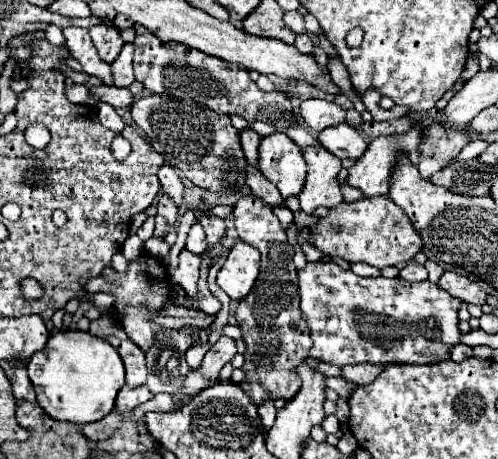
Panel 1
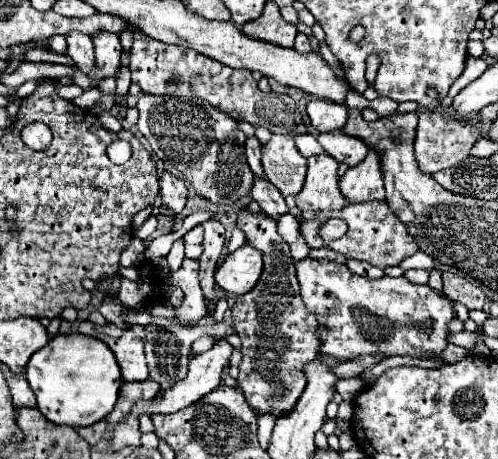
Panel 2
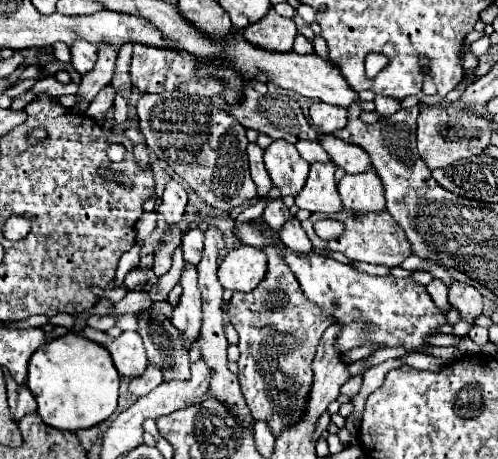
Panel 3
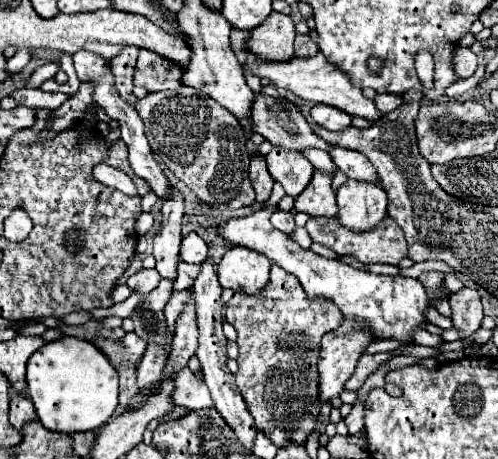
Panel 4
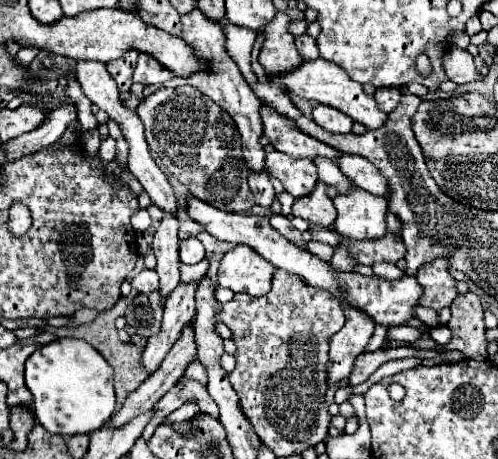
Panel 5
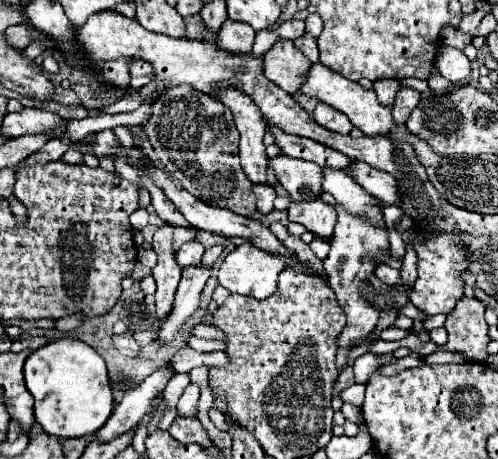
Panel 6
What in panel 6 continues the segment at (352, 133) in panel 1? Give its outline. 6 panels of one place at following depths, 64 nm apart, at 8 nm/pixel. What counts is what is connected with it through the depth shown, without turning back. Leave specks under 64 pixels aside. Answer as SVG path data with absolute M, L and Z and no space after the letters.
M352 162L356 164L356 168L352 168L352 172L346 172L348 176L352 176L360 186L364 186L366 192L372 192L372 196L376 196L382 204L402 204L400 192L398 192L398 182L394 176L380 172L368 164L360 164L360 162Z

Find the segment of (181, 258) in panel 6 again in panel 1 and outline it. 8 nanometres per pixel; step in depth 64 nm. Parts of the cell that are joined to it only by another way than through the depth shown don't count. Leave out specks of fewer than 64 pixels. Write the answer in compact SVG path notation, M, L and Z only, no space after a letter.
M196 222L196 224L190 228L190 232L188 232L188 238L186 238L186 250L188 250L188 252L192 252L192 254L202 256L202 254L204 254L204 250L206 250L204 240L206 240L204 230L202 230L202 226Z

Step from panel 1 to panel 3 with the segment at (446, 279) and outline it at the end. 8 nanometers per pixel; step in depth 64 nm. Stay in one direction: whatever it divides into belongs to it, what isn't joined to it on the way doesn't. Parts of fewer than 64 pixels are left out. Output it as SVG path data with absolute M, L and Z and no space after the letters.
M454 282L448 288L448 300L450 300L452 308L458 310L460 320L466 320L468 324L474 324L474 320L482 314L482 296L470 284Z

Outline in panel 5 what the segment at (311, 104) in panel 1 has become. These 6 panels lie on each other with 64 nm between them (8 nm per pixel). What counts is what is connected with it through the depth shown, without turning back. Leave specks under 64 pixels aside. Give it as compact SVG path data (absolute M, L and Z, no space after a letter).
M318 104L314 108L314 122L322 128L326 128L328 132L338 132L338 134L348 134L352 130L352 118L344 116L340 110L326 106L326 104Z

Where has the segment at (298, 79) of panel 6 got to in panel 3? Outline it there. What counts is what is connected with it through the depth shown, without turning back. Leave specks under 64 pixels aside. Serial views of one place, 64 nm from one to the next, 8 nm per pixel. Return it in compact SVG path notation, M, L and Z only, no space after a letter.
M272 8L268 16L264 16L264 20L244 28L242 36L252 46L258 46L262 50L290 52L296 38L296 24L292 22L292 18L284 18Z

